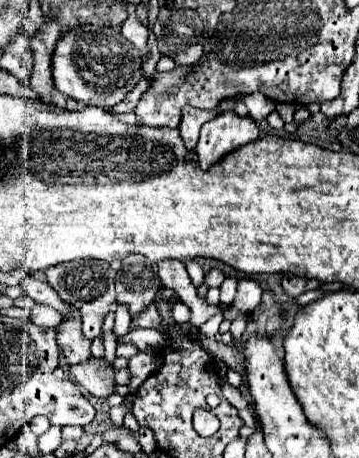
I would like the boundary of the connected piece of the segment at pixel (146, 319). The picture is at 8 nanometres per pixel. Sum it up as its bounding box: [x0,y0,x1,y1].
[130,302,162,330]

